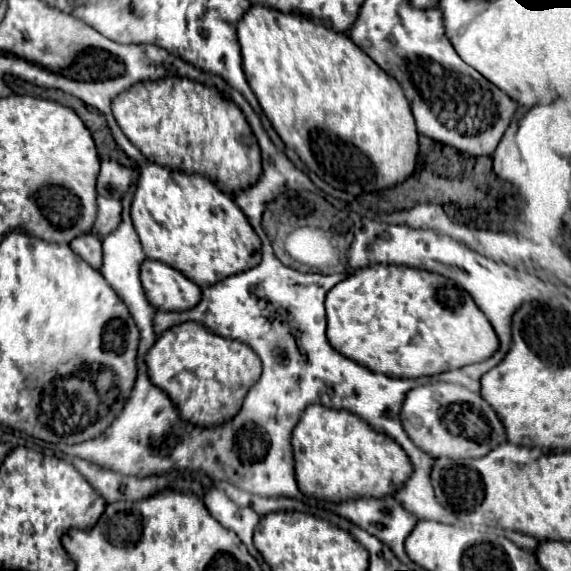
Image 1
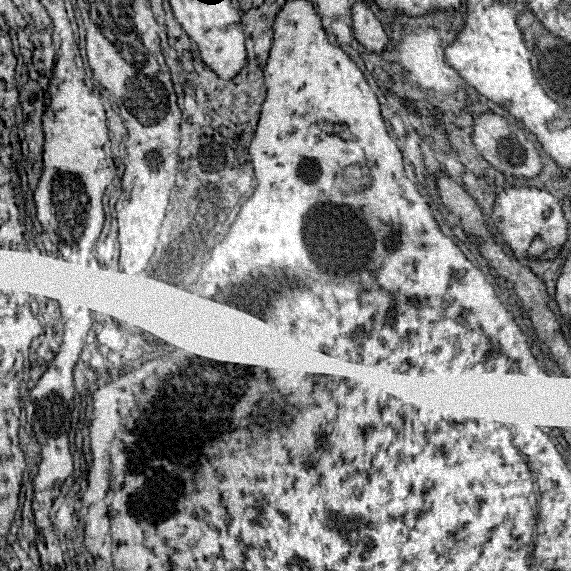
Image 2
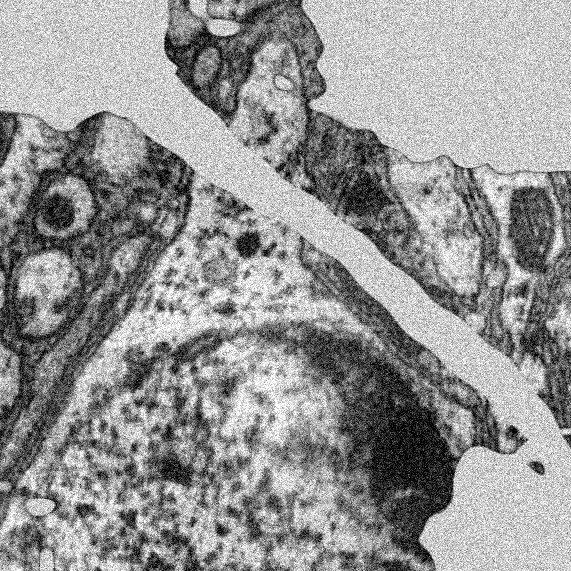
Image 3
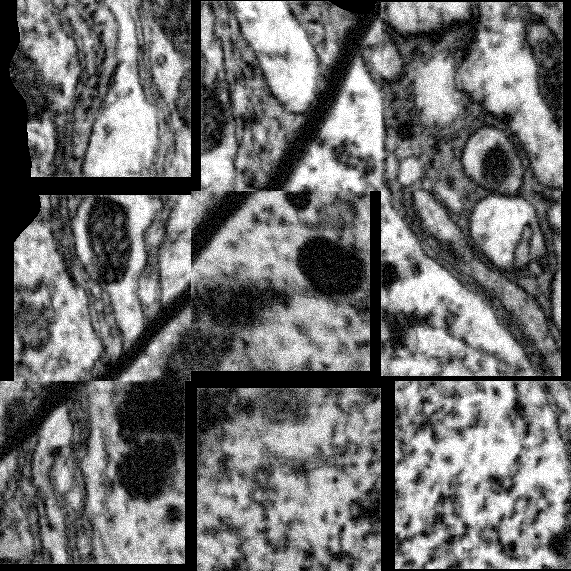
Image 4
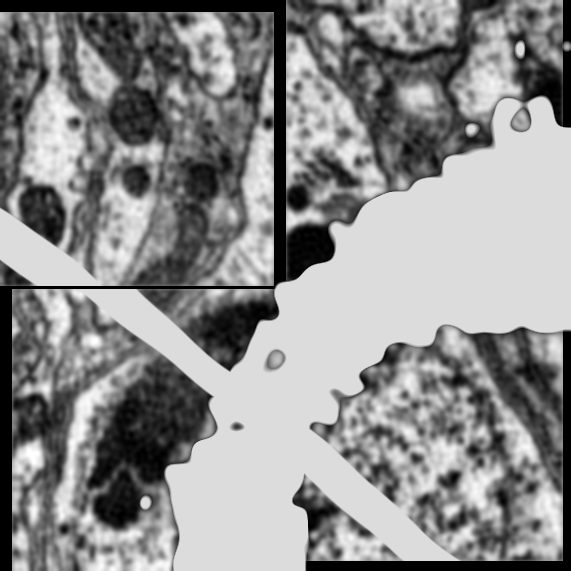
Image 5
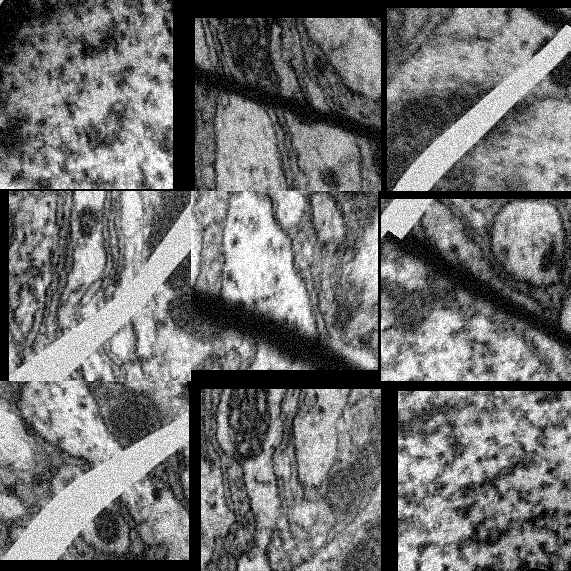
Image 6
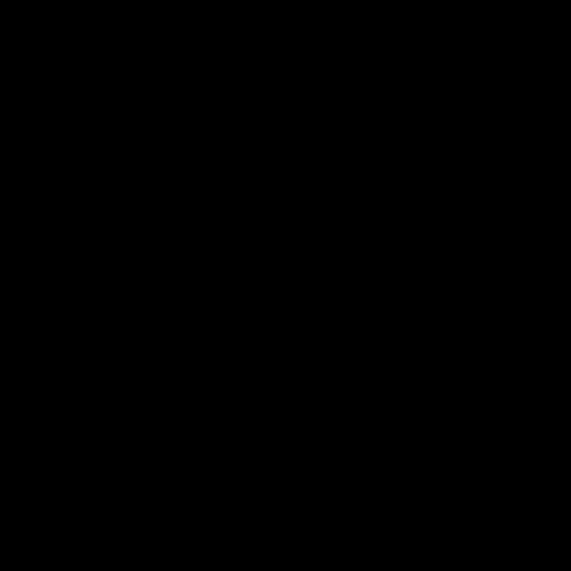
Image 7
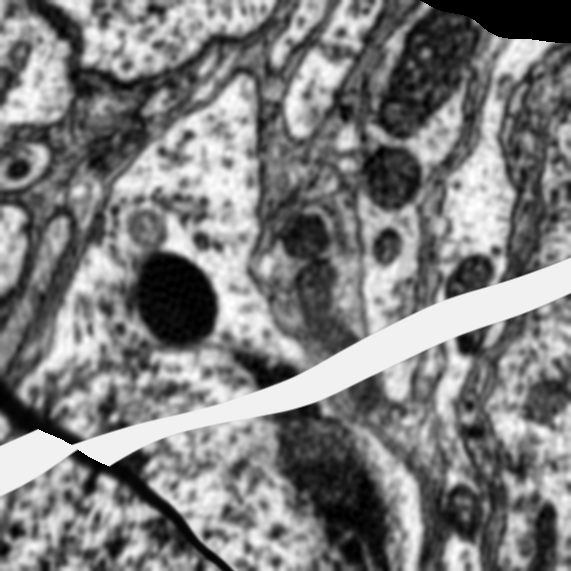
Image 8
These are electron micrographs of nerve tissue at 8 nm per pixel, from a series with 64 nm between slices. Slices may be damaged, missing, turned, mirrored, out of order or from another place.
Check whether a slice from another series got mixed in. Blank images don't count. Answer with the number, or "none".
1

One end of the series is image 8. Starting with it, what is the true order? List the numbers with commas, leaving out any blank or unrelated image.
8, 5, 2, 4, 6, 3

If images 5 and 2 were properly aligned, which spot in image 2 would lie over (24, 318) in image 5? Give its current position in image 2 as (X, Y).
(42, 315)

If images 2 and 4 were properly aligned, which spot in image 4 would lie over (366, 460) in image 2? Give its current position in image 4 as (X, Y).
(403, 441)

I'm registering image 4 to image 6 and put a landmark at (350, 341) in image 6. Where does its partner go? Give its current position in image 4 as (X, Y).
(407, 145)

